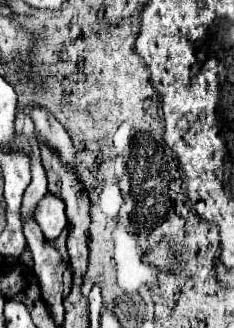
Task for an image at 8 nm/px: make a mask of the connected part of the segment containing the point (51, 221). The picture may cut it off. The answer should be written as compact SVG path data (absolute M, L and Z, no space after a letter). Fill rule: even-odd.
M47 192L45 198L37 204L35 222L39 224L45 240L49 240L49 242L55 240L61 234L61 230L67 226L65 204L57 196Z

